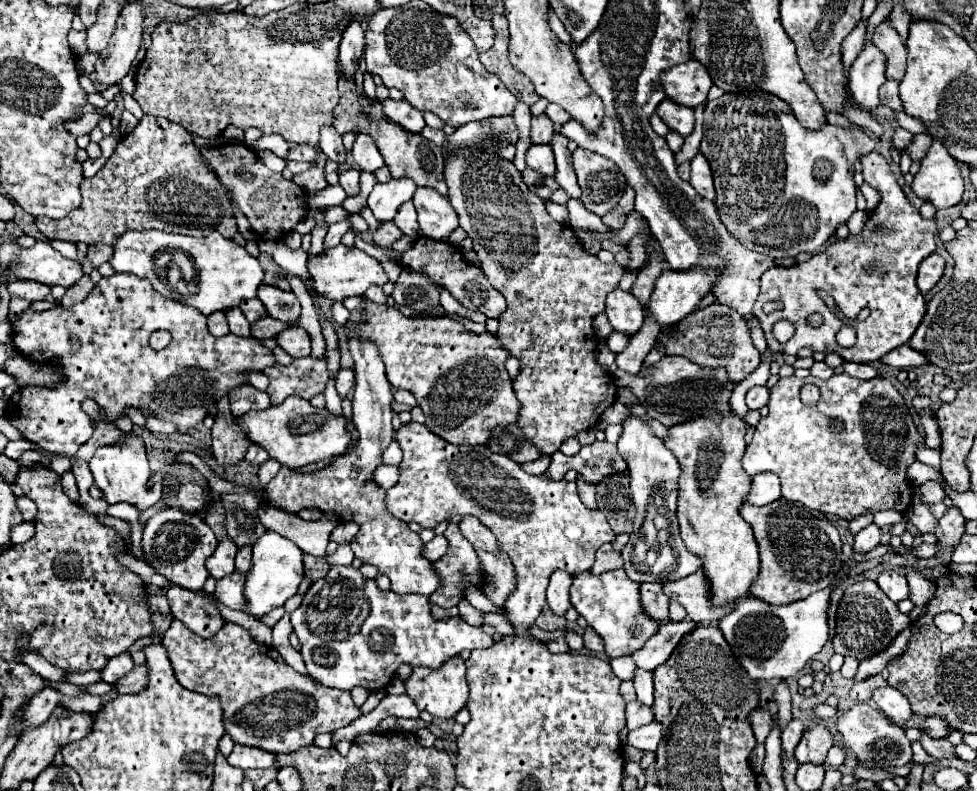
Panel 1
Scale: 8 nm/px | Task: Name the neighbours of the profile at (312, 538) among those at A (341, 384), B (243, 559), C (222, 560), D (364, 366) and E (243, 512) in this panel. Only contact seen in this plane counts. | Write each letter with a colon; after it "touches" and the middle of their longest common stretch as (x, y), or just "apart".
A: apart
B: apart
C: apart
D: touches (279, 509)
E: touches (260, 519)

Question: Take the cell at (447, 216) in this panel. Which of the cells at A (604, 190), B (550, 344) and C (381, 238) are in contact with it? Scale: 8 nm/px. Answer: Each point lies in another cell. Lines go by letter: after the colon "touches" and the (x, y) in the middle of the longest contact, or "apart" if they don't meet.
A: apart
B: touches (453, 209)
C: apart

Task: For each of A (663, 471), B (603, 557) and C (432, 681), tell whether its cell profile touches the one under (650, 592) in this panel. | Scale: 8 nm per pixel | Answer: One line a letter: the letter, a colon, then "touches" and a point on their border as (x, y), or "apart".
A: touches (652, 582)
B: apart
C: apart

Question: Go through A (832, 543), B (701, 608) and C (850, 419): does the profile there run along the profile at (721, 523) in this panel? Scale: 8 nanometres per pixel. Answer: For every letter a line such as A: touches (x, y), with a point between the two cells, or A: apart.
A: touches (756, 545)
B: touches (710, 594)
C: touches (742, 464)

